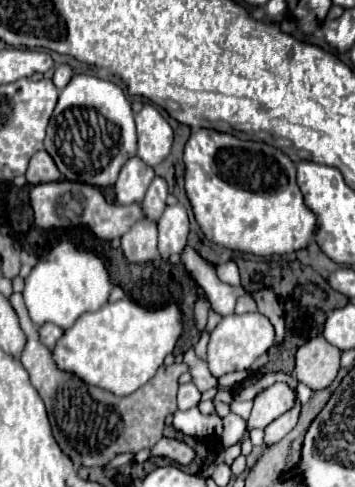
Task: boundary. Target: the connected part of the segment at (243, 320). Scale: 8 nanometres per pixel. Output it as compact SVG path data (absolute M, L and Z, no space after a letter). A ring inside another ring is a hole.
M261 312L229 314L211 332L211 338L209 338L209 344L207 344L209 372L215 378L221 378L223 374L233 372L233 370L245 370L261 354L265 354L273 344L275 344L275 330L273 330L273 326L271 326L267 316L263 316Z

